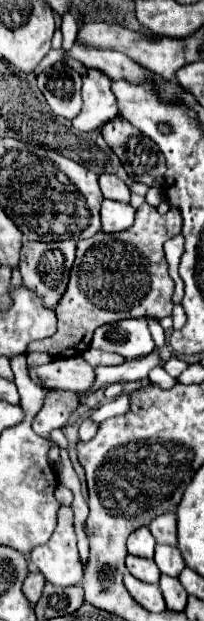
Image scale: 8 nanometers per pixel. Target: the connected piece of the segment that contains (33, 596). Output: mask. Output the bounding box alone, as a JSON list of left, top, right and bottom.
[24,571,46,605]

